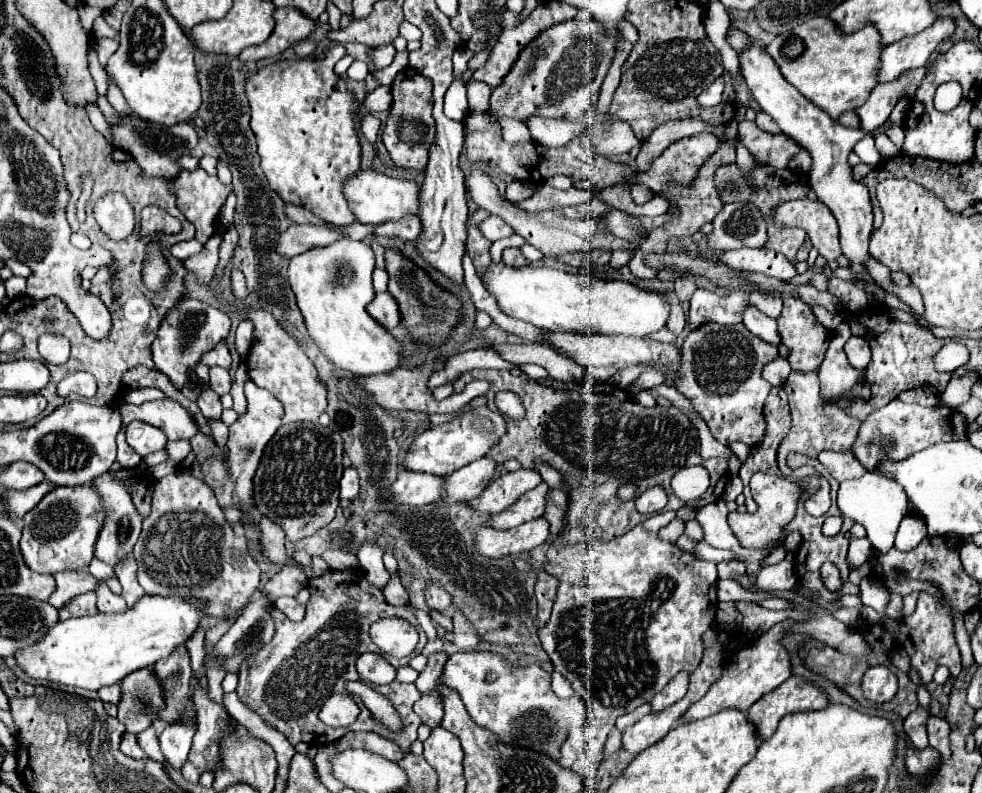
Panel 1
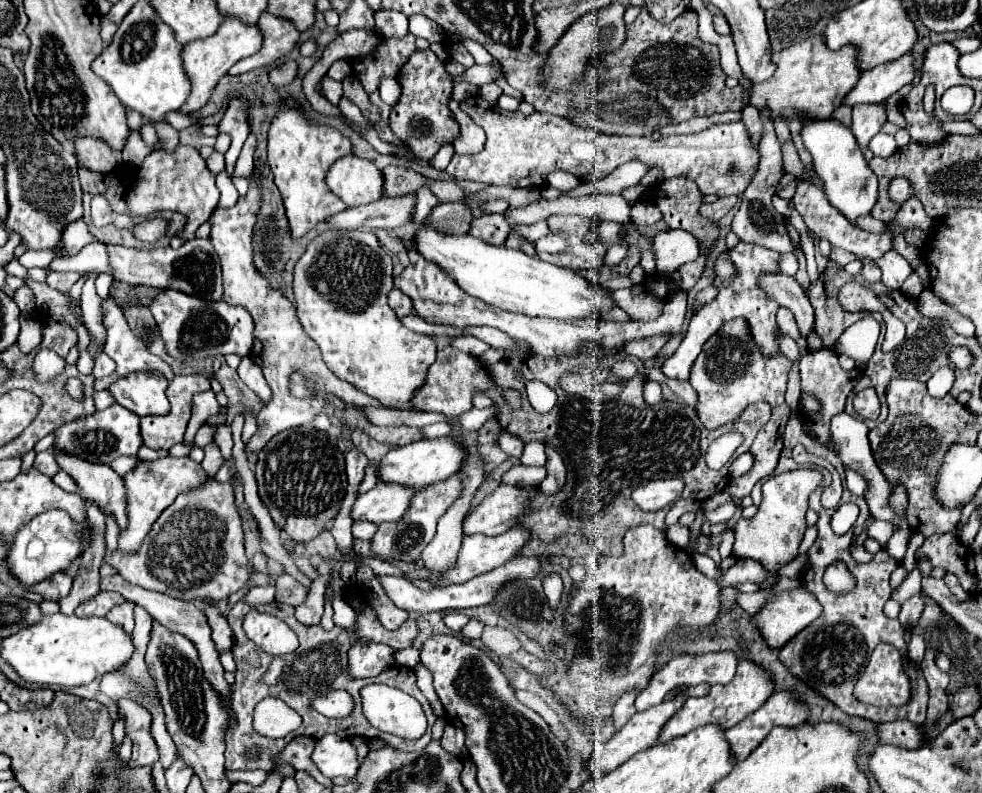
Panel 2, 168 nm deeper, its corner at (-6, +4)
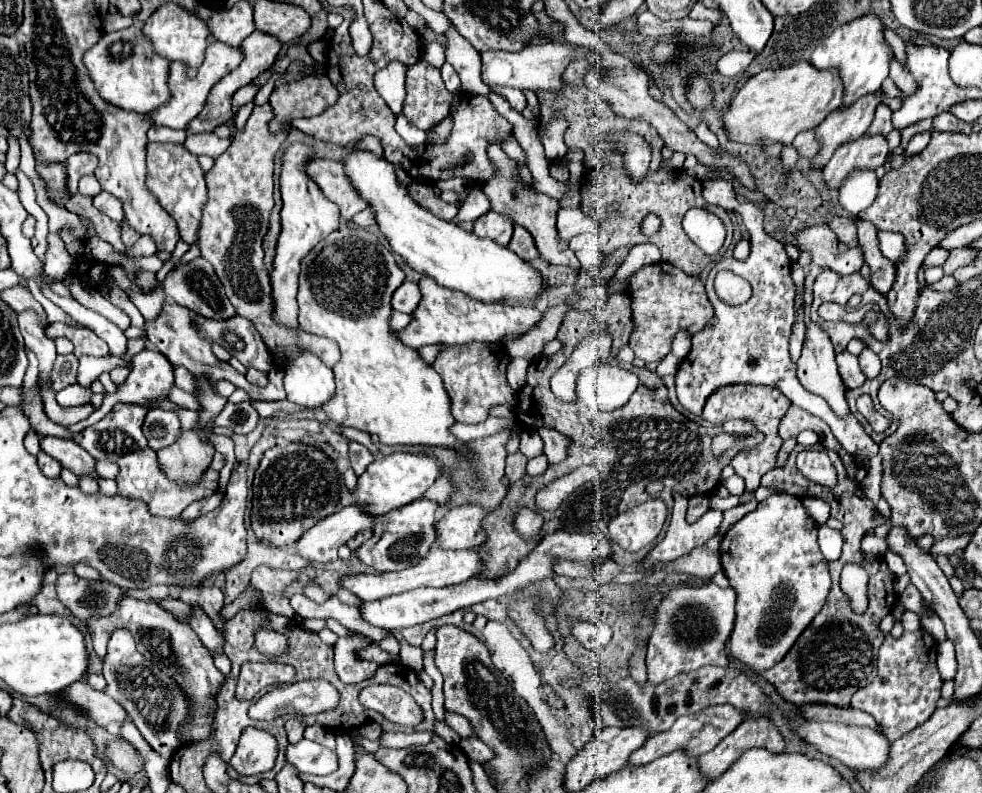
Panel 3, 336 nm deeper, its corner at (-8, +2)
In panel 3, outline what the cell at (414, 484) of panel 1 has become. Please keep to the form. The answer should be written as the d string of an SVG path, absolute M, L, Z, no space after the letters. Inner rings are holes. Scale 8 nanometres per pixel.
M351 504L319 520L303 534L303 538L299 538L295 548L303 558L315 564L335 562L339 546L363 530L373 530L375 518L377 516L363 512L359 504Z

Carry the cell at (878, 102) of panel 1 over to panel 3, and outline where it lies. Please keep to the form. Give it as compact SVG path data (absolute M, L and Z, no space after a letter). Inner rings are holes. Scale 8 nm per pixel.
M863 134L857 140L849 140L841 144L823 168L827 186L831 190L837 190L843 176L847 176L853 168L875 170L885 162L887 152L889 152L889 144L887 144L887 138L881 134L875 134L875 136Z

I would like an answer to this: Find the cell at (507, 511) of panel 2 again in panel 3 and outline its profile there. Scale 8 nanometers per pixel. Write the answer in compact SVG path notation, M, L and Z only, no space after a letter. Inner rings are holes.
M463 504L453 506L437 524L441 548L449 550L463 550L463 548L477 548L485 542L487 534L483 532L483 518L489 514L487 508L479 504Z

